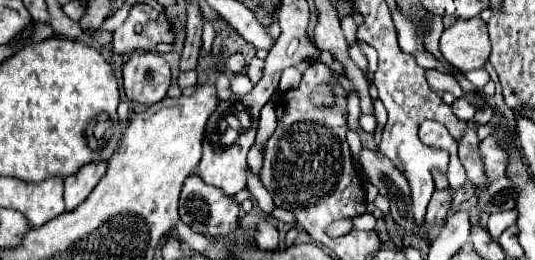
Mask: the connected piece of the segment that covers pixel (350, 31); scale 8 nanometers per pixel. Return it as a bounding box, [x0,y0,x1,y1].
[342,16,356,44]

